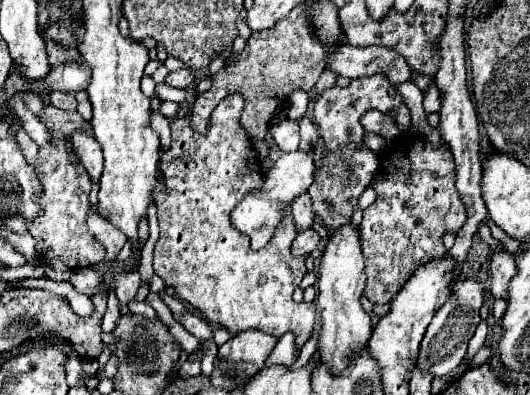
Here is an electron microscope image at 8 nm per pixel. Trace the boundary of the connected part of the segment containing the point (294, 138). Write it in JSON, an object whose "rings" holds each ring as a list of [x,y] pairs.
{"rings":[[[282,120],[278,126],[274,126],[270,130],[274,144],[282,150],[282,152],[292,152],[298,148],[300,144],[300,134],[298,134],[298,122],[294,120]]]}

